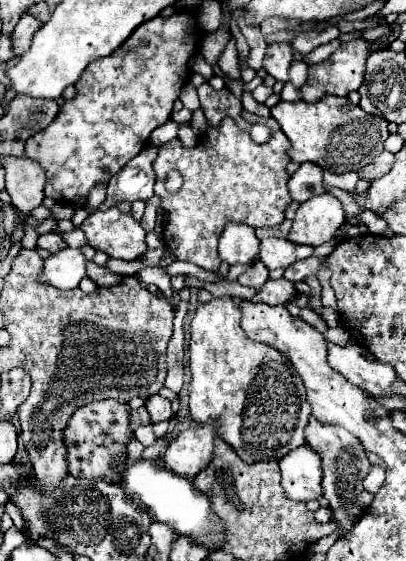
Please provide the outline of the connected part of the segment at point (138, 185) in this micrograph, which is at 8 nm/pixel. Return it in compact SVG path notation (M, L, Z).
M145 147L135 159L123 167L111 178L107 185L107 199L103 201L101 209L109 209L119 203L131 203L135 199L149 199L153 195L155 185L155 173L153 170L153 159L157 157L159 147Z

